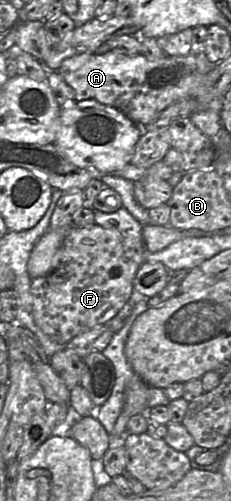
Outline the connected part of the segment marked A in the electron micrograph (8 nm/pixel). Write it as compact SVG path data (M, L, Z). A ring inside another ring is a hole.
M198 48L186 56L166 55L157 60L111 50L64 59L57 72L73 90L75 101L95 99L118 109L136 125L146 126L168 106L190 96L213 65Z

